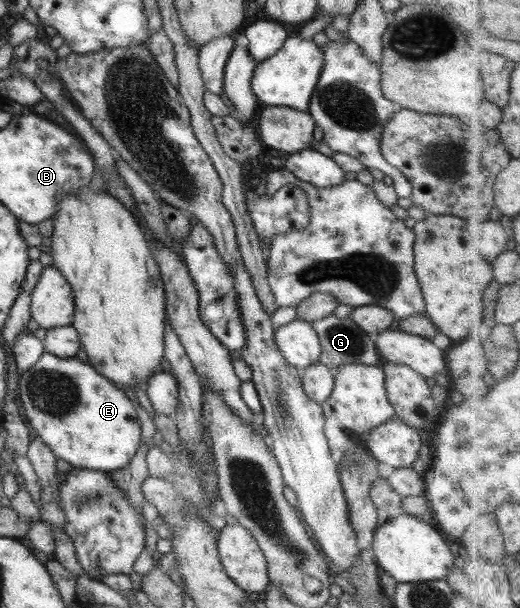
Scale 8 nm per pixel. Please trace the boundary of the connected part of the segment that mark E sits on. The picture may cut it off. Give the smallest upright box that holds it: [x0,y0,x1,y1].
[18,351,143,473]

